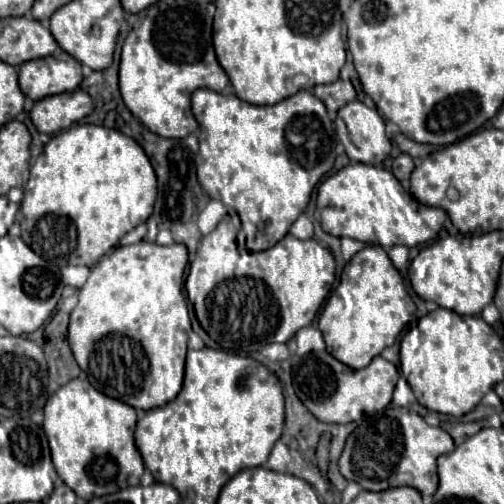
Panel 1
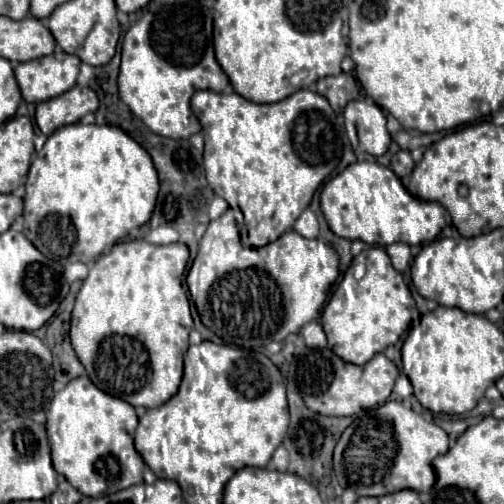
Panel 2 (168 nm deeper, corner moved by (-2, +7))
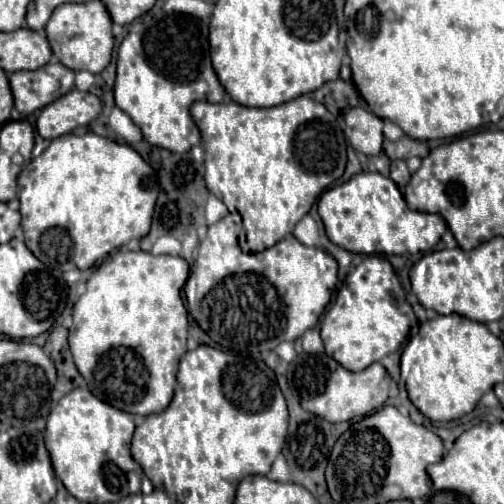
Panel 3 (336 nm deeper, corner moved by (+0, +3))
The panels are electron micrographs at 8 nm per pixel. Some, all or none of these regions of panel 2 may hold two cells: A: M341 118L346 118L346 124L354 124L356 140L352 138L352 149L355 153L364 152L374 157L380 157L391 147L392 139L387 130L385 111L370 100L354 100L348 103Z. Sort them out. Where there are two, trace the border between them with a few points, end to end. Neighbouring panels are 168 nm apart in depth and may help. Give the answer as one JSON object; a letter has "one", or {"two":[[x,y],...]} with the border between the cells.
{"A":"one"}

